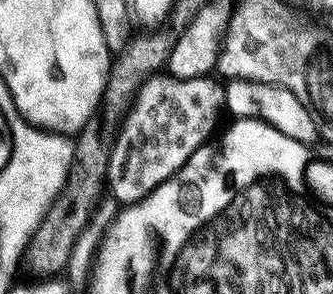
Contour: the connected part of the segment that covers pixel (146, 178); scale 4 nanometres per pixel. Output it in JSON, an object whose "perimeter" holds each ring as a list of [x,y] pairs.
{"perimeter":[[[160,73],[141,85],[131,112],[119,128],[113,157],[109,161],[107,187],[109,195],[119,205],[140,203],[157,189],[157,185],[176,175],[195,150],[216,134],[220,126],[219,114],[225,111],[224,84],[218,81],[215,77],[179,79],[170,73]]]}

